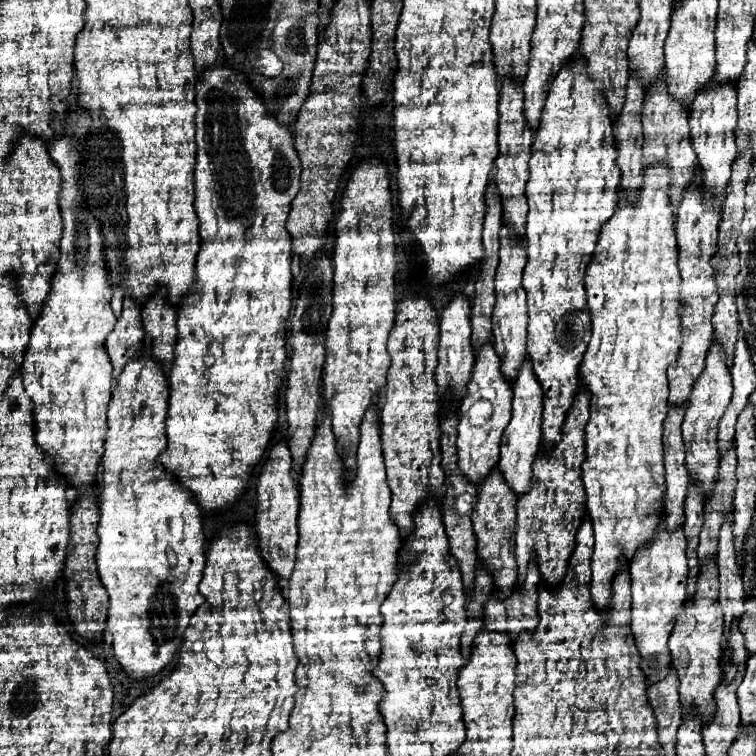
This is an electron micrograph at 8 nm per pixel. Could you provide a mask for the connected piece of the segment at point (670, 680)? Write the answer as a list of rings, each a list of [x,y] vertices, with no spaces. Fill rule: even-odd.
[[[670,670],[670,674],[660,682],[660,684],[654,684],[648,688],[648,700],[650,700],[650,706],[654,710],[654,716],[658,720],[658,742],[660,746],[664,748],[664,754],[666,754],[666,748],[676,748],[676,732],[682,724],[682,706],[680,706],[680,698],[678,698],[678,676],[674,670]]]

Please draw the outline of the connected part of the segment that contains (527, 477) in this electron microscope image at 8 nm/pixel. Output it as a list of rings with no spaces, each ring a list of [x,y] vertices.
[[[530,360],[524,362],[524,366],[518,372],[514,390],[514,406],[512,406],[512,420],[502,436],[502,448],[500,448],[500,472],[508,486],[512,486],[512,492],[520,498],[530,488],[532,480],[532,460],[536,460],[536,452],[540,452],[540,438],[542,438],[542,388],[532,372]]]

